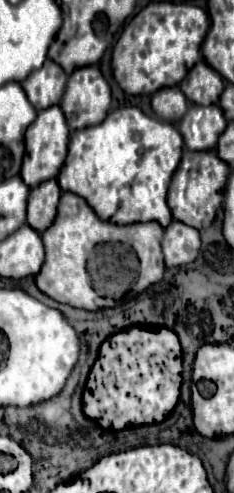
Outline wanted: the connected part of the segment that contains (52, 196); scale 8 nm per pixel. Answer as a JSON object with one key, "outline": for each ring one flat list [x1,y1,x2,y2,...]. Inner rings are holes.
{"outline":[[55,180,31,188,29,206,27,206,27,224,33,226,33,230,37,230,39,234,53,224,59,196,61,196,61,188,57,186]]}

